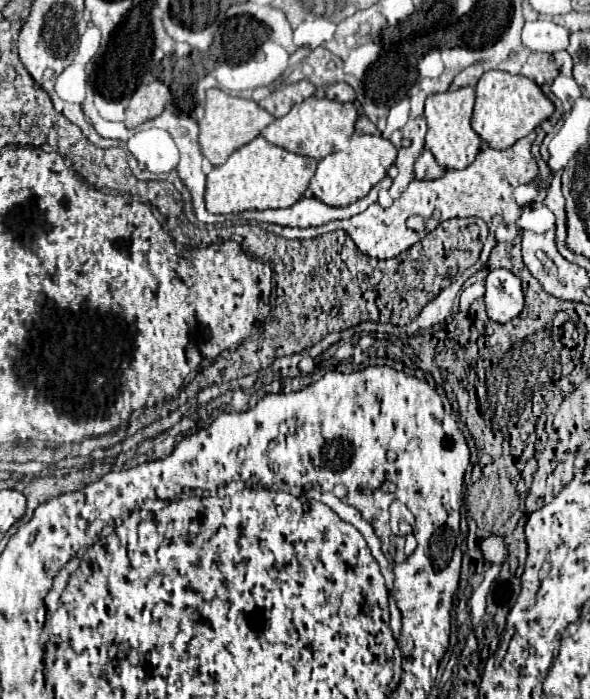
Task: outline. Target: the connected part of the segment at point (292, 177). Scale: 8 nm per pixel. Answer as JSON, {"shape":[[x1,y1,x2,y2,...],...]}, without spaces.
{"shape":[[256,136,252,142,232,152,224,164,214,166,206,176,206,210,212,214,232,214,244,210,290,208,306,192,314,170,314,158,292,154,280,146,270,144,262,136]]}

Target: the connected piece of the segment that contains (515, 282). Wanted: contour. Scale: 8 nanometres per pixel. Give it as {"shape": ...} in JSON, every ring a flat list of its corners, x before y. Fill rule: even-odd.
{"shape":[[492,270,486,278,486,312,492,320,506,324,520,314,524,306,520,280,508,270]]}

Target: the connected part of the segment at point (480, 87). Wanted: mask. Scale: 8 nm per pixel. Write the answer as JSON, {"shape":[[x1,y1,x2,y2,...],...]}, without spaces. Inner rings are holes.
{"shape":[[502,70,484,72,476,84,476,104,472,114,472,130,494,150,506,150,516,140,530,134,554,114,552,102,542,94,540,86,524,76,514,76]]}

